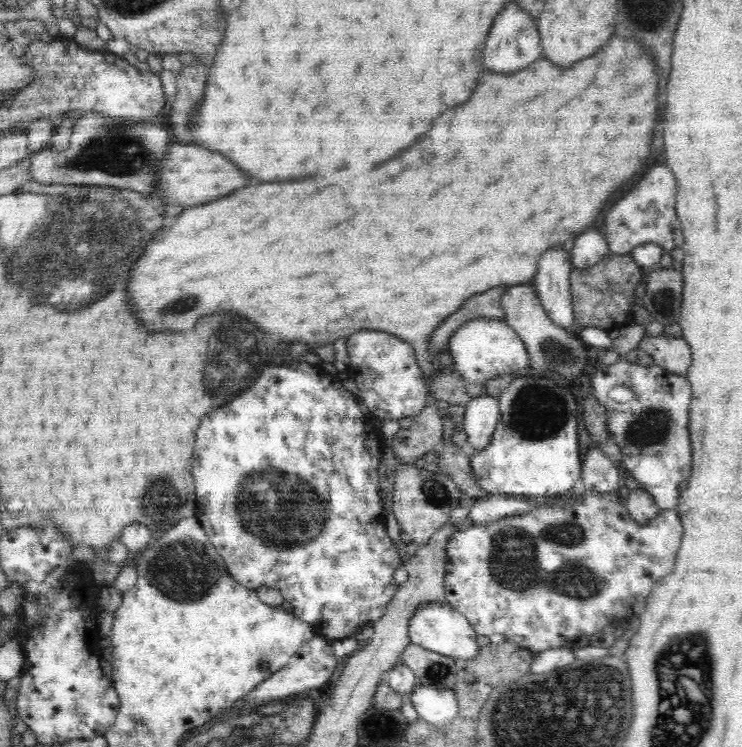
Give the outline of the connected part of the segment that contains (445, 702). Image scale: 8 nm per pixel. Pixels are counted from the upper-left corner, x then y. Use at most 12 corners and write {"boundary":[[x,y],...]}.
{"boundary":[[418,685],[410,702],[432,726],[456,718],[460,708],[452,688]]}

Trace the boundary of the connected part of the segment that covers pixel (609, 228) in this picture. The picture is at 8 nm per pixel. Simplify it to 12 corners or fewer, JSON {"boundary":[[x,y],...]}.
{"boundary":[[654,164],[604,216],[607,252],[682,246],[677,182]]}

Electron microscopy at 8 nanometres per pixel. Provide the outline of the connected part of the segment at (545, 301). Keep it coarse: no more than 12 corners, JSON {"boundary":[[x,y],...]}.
{"boundary":[[553,246],[541,254],[534,291],[563,329],[575,322],[570,253]]}

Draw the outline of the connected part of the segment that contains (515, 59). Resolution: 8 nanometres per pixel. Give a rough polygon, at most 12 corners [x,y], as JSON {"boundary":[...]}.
{"boundary":[[514,2],[494,17],[486,68],[512,73],[541,58],[537,21]]}

